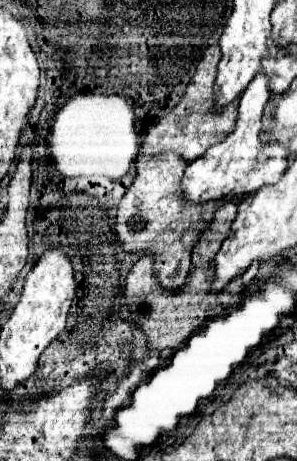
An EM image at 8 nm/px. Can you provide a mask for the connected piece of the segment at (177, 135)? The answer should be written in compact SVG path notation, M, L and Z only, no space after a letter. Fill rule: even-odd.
M210 46L204 52L204 58L200 60L196 74L192 78L192 82L186 88L186 94L182 96L182 100L178 102L176 108L172 108L172 112L168 116L164 116L158 126L152 126L150 132L146 134L146 140L142 144L142 154L144 156L158 156L158 154L166 154L166 152L174 152L178 156L182 156L186 162L190 160L198 160L198 156L204 156L204 152L222 142L234 128L236 122L236 102L232 102L222 114L216 114L214 108L214 94L212 94L212 86L216 80L216 70L218 70L218 62L220 62L220 48L218 46Z

